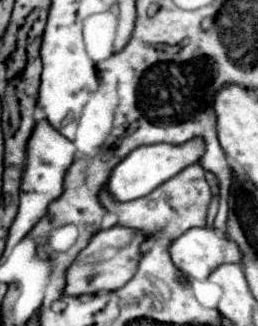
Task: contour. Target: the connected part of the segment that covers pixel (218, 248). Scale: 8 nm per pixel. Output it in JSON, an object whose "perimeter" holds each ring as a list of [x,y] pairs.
{"perimeter":[[[191,228],[169,244],[169,256],[173,264],[195,280],[207,280],[207,276],[227,260],[241,262],[239,250],[231,240],[219,238],[209,228]]]}

